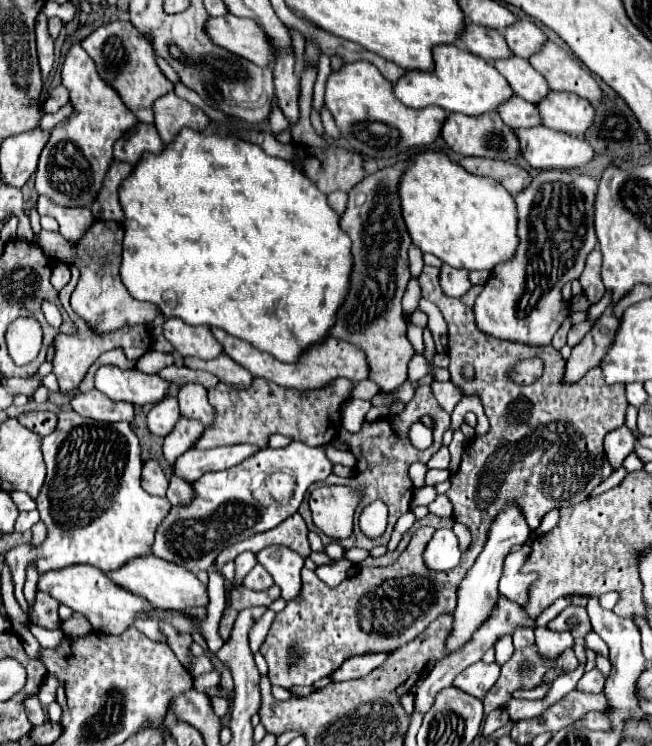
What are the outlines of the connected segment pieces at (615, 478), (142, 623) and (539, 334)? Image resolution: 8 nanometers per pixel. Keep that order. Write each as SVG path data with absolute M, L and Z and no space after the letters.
M618 468L618 470L614 470L600 486L597 486L591 493L591 496L595 497L600 494L604 494L604 492L610 490L610 488L614 488L614 486L618 486L620 482L624 480L624 468Z
M144 618L144 620L138 620L136 622L136 628L140 628L148 638L152 638L152 640L158 640L158 642L166 642L166 636L162 634L162 630L160 630L160 624L158 622L154 622L152 618Z
M542 170L532 178L532 182L514 198L520 224L518 224L518 236L520 244L516 250L516 256L494 268L492 276L484 284L484 290L476 298L474 304L474 316L476 326L488 334L502 340L512 342L524 342L530 346L546 346L550 344L552 336L560 328L560 324L570 314L564 298L562 298L562 286L566 282L576 280L582 270L586 256L596 248L598 240L594 234L594 198L596 198L598 182L590 176L574 174L568 170Z

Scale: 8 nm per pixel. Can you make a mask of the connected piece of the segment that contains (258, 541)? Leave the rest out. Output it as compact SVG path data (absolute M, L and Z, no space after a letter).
M294 514L290 516L288 520L284 520L280 526L264 532L264 534L256 534L244 542L238 542L234 546L226 546L218 558L216 558L216 564L222 566L226 564L228 560L236 558L238 554L242 552L250 551L253 553L259 552L271 545L285 545L290 549L298 552L303 558L308 557L311 554L311 548L308 541L308 528L304 518L300 514Z

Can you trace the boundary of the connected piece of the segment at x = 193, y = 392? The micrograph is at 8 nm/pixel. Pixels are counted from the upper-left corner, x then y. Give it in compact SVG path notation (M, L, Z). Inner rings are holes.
M184 384L178 392L180 414L190 420L198 420L204 428L210 428L214 422L214 408L206 398L206 388L200 384Z

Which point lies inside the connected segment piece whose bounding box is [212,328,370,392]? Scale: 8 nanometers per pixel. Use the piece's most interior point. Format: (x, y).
(333, 359)

